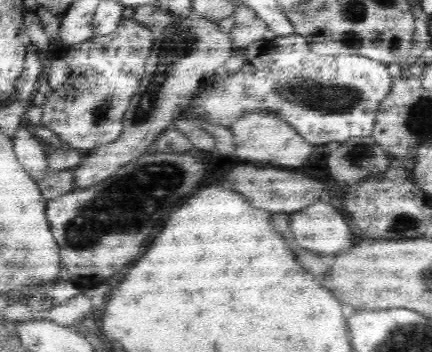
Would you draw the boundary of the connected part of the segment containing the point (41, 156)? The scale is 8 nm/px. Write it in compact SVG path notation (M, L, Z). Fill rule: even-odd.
M22 124L16 129L12 140L15 155L22 167L26 169L27 174L36 182L44 180L50 172L44 142L35 134L31 134L26 124Z

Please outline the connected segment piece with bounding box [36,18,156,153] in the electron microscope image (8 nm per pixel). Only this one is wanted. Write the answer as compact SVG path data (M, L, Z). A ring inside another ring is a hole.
M123 19L117 24L116 30L107 35L95 35L92 40L72 46L63 57L72 72L66 82L60 85L57 90L50 89L47 81L41 81L37 85L36 92L45 94L46 104L42 105L43 115L41 125L47 126L64 146L78 149L88 153L99 147L114 142L119 138L123 129L125 112L130 106L131 98L137 93L145 72L147 58L152 52L155 38L152 36L152 29L132 19Z

